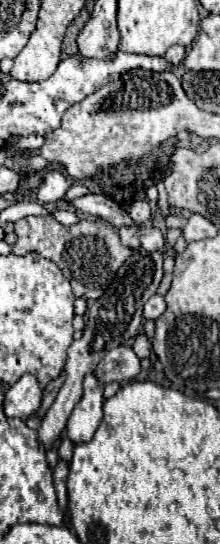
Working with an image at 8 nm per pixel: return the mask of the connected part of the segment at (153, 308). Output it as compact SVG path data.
M155 294L147 300L145 304L145 310L143 310L143 318L151 318L151 320L157 320L161 314L165 312L165 298L161 294Z

